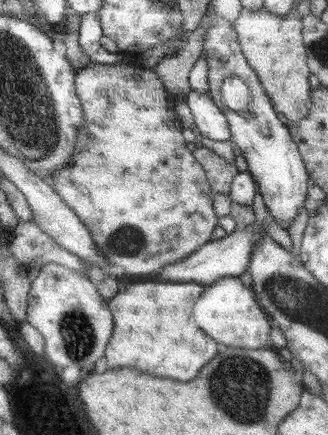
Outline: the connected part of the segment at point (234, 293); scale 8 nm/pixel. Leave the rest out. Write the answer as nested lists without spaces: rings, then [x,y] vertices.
[[[240,277],[221,278],[205,287],[203,296],[195,302],[194,317],[199,326],[216,342],[234,348],[274,349],[270,346],[270,320],[256,302],[254,291]]]

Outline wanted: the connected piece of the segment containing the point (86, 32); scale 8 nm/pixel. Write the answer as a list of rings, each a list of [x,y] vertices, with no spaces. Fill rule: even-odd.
[[[97,13],[81,15],[81,21],[79,22],[79,43],[82,50],[92,62],[110,62],[108,58],[112,58],[110,64],[115,65],[116,56],[114,56],[114,53],[110,54],[108,49],[104,49],[100,43],[100,38],[103,35]]]

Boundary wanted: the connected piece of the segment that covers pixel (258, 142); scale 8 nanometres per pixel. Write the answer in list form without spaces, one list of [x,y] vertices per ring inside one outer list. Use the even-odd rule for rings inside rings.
[[[211,18],[211,24],[205,28],[203,50],[208,62],[210,96],[227,115],[232,130],[231,141],[240,148],[241,155],[247,160],[247,171],[256,182],[272,218],[280,226],[288,226],[304,206],[310,180],[294,136],[290,136],[288,128],[278,120],[270,96],[266,96],[259,76],[239,45],[232,22]]]

